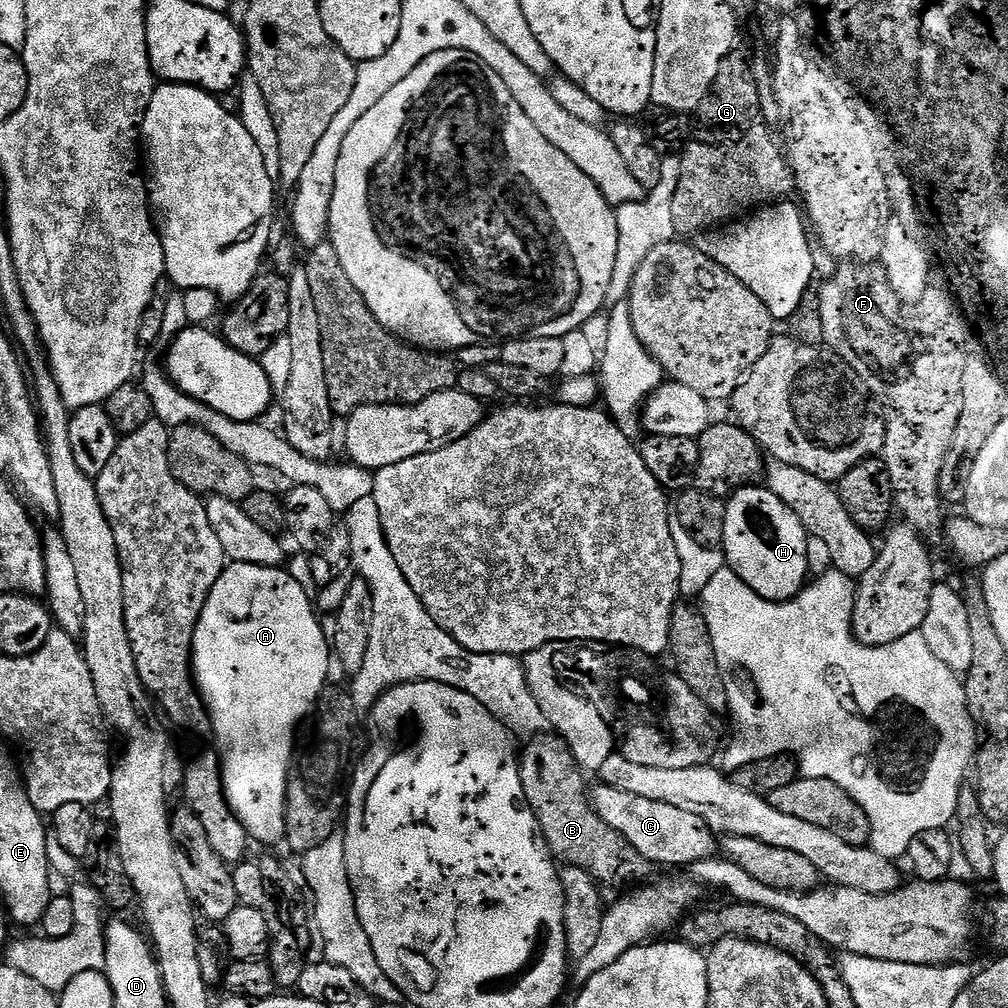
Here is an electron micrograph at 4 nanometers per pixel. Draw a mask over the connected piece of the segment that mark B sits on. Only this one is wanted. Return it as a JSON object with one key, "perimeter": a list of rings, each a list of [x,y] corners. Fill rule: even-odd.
{"perimeter":[[[536,734],[519,753],[520,777],[526,802],[538,822],[548,843],[548,849],[561,865],[581,868],[592,876],[596,884],[628,884],[631,880],[644,882],[654,866],[645,856],[638,854],[618,830],[610,830],[592,808],[589,793],[584,792],[585,773],[568,749],[563,737],[557,734]]]}

